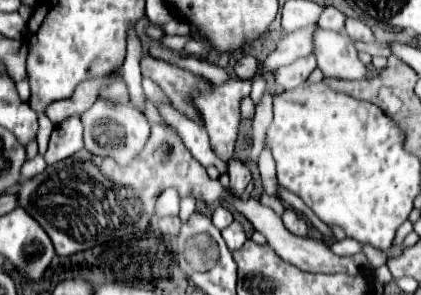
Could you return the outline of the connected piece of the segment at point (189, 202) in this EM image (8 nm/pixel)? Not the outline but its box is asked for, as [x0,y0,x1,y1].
[179,196,196,221]

